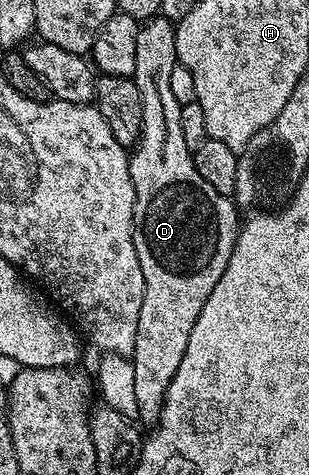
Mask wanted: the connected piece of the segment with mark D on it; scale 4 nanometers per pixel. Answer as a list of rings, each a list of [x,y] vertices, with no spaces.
[[[154,16],[138,29],[135,36],[135,72],[133,73],[133,83],[139,88],[139,96],[143,100],[143,128],[141,138],[137,145],[132,147],[129,154],[129,171],[131,172],[131,184],[135,188],[135,208],[133,209],[133,243],[135,252],[139,256],[139,268],[143,268],[143,308],[139,308],[139,328],[135,332],[135,348],[131,355],[131,361],[135,368],[135,404],[137,405],[137,418],[140,421],[156,423],[157,417],[161,414],[163,400],[171,380],[175,380],[175,372],[179,372],[179,364],[183,361],[183,352],[187,352],[187,340],[191,340],[191,328],[195,328],[195,320],[199,320],[199,312],[203,312],[203,304],[207,304],[207,296],[211,296],[211,288],[219,284],[219,276],[223,276],[223,268],[227,268],[227,260],[231,260],[231,252],[235,248],[237,231],[239,229],[238,207],[234,199],[228,194],[215,192],[193,163],[193,151],[187,148],[187,143],[183,140],[183,132],[179,125],[179,112],[181,105],[179,100],[175,100],[175,95],[171,92],[171,68],[179,65],[177,60],[177,28],[174,23],[166,18]]]

